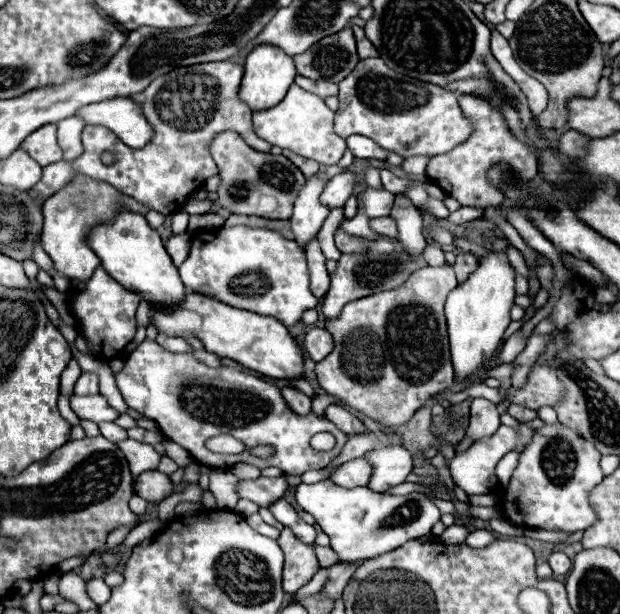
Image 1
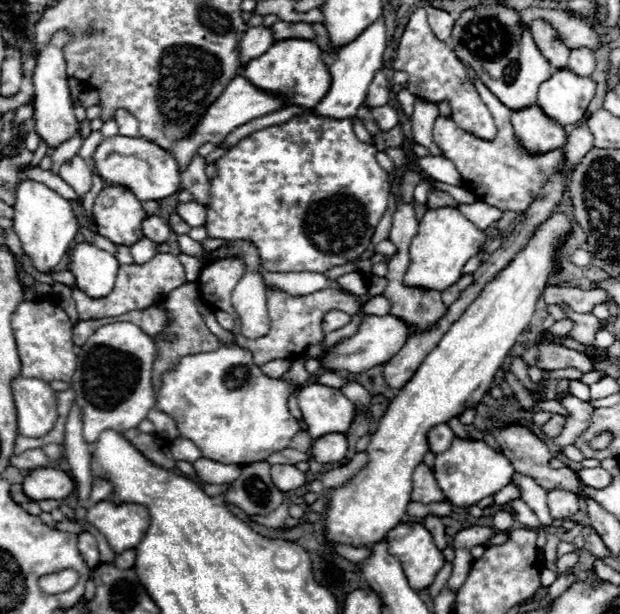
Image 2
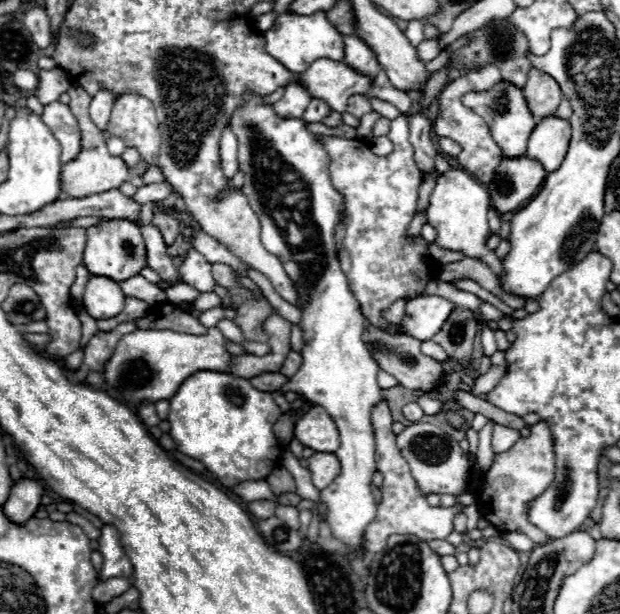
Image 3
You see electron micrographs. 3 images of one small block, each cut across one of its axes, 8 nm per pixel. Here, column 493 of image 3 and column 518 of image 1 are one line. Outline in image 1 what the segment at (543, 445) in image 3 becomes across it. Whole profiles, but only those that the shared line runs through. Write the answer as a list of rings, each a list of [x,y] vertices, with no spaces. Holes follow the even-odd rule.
[[[544,424],[522,450],[520,464],[506,490],[506,500],[500,502],[506,520],[518,526],[562,530],[568,534],[586,530],[596,520],[596,514],[588,506],[588,494],[604,478],[600,458],[602,454],[592,446],[592,442],[584,440],[576,430],[564,424]]]

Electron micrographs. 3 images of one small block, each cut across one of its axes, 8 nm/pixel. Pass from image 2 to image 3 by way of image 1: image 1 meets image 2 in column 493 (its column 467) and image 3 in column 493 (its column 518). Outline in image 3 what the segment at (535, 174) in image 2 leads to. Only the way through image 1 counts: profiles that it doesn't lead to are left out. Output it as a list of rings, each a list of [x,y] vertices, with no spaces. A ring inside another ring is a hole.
[[[484,66],[482,70],[464,74],[458,80],[454,80],[452,84],[448,84],[440,96],[440,116],[434,120],[434,126],[432,126],[432,130],[438,136],[452,138],[462,146],[462,152],[458,154],[458,162],[466,172],[476,176],[480,182],[492,180],[492,176],[502,160],[502,152],[496,146],[496,142],[492,140],[486,120],[480,114],[476,114],[472,108],[466,108],[462,104],[462,94],[466,94],[470,90],[490,90],[490,86],[494,86],[496,82],[500,82],[500,70],[496,66]]]

